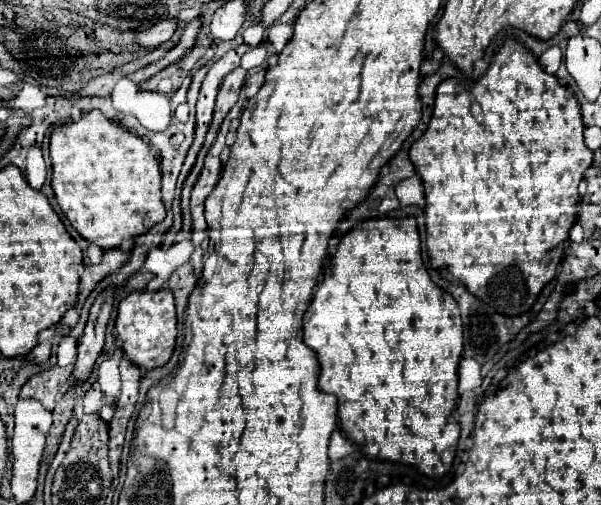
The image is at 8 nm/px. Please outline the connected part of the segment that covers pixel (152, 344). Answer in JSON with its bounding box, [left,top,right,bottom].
[116,290,176,370]

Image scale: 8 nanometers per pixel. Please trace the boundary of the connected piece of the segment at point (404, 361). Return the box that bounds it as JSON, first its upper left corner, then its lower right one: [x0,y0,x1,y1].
[304,216,462,476]

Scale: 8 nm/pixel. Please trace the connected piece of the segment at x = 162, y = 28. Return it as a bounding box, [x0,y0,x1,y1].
[136,20,176,48]

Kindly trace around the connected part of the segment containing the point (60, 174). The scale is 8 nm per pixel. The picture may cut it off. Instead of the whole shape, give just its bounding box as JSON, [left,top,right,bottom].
[50,110,166,250]

